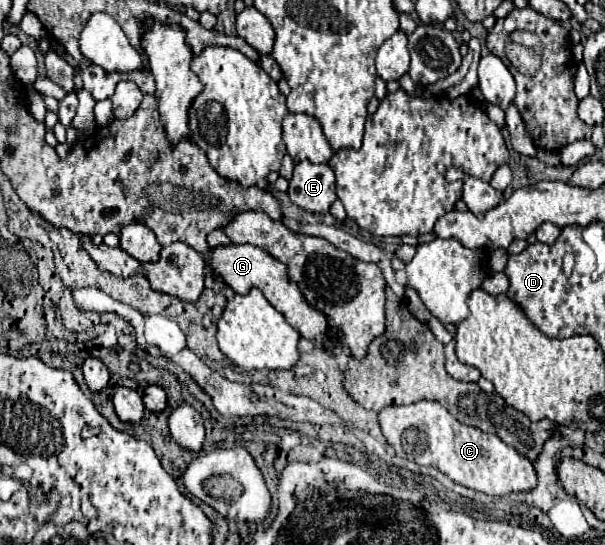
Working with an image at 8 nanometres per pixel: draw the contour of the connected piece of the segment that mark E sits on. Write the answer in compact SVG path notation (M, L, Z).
M300 161L290 179L288 195L292 203L312 213L326 213L336 199L334 171L328 163L314 165L310 161Z

